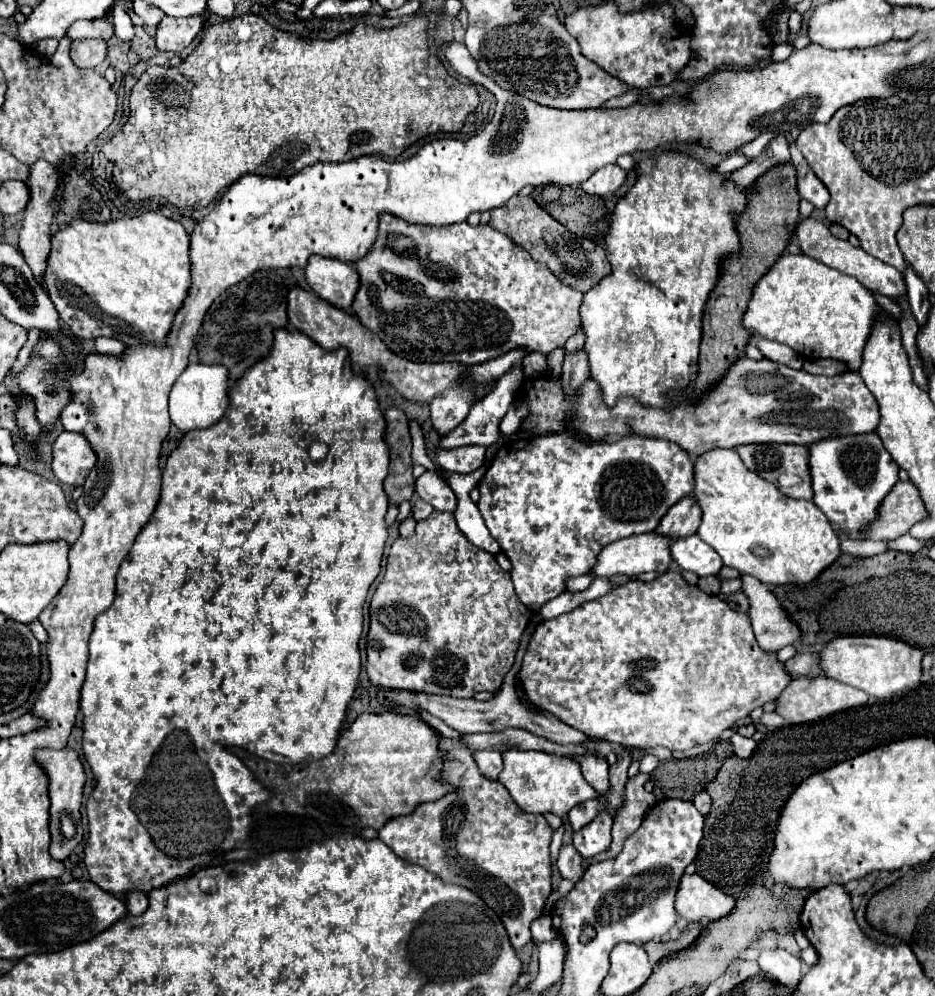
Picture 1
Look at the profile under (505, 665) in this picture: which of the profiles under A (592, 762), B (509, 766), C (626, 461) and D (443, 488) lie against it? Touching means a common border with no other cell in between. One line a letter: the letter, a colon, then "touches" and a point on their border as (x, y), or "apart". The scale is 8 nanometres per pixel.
A: apart
B: apart
C: touches (517, 595)
D: touches (443, 511)

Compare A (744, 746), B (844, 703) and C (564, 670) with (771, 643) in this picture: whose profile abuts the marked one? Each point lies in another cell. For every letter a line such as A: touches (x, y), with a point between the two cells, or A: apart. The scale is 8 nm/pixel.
A: apart
B: apart
C: touches (756, 638)

